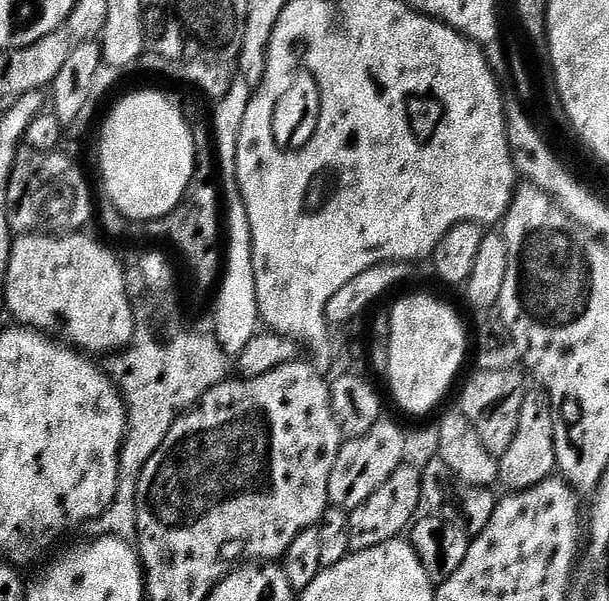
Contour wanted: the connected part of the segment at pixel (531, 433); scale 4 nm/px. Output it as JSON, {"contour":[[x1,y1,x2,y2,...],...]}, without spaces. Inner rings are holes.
{"contour":[[544,391,526,392,523,407,519,411,519,427,515,427,515,439,511,447,500,457,500,484,509,491,524,491,535,488,543,479,554,476,555,459,555,423,557,414,553,411,553,401]]}

